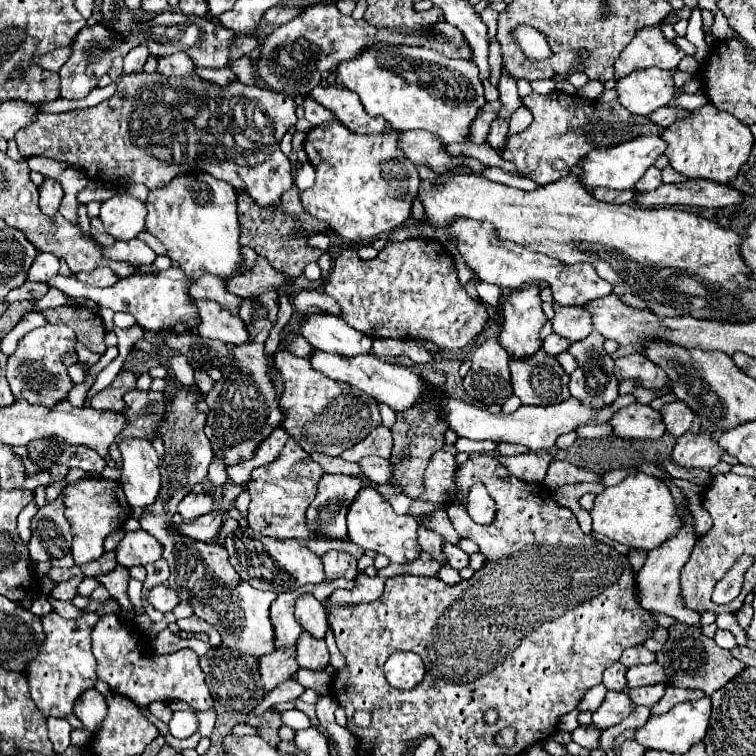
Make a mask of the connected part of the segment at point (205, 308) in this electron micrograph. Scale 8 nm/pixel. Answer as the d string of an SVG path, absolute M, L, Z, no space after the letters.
M196 299L194 303L200 315L200 327L198 327L200 337L218 339L230 345L238 345L248 339L248 331L238 315L232 315L228 309L224 309L216 301Z

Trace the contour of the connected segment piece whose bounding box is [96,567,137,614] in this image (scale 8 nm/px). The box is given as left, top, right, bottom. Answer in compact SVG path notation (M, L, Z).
M116 567L110 573L100 575L96 579L98 579L100 585L104 585L108 589L108 593L120 603L120 607L123 610L137 614L130 599L128 599L128 593L126 593L126 589L128 589L128 577L130 577L130 573L128 573L126 567L124 569L122 567Z

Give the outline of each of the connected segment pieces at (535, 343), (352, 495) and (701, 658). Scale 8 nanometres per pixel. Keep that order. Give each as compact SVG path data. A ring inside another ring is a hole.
M538 285L506 291L502 315L504 327L500 331L500 343L504 345L508 355L524 357L542 347L540 329L546 323L546 315L542 311Z
M322 475L318 485L318 495L306 511L308 527L322 533L334 535L336 539L346 539L346 513L356 499L358 491L364 487L378 489L380 495L396 495L392 485L378 485L364 481L360 477L348 475Z
M676 623L670 627L670 637L660 653L656 653L656 661L666 669L666 673L672 679L672 685L676 687L688 687L688 689L700 689L706 695L712 695L724 683L730 683L740 671L746 669L746 665L732 657L730 651L720 649L714 639L708 639L702 635L698 627L688 627L684 623Z

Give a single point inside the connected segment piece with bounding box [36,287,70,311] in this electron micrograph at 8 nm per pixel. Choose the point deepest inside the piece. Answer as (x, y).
(54, 298)

